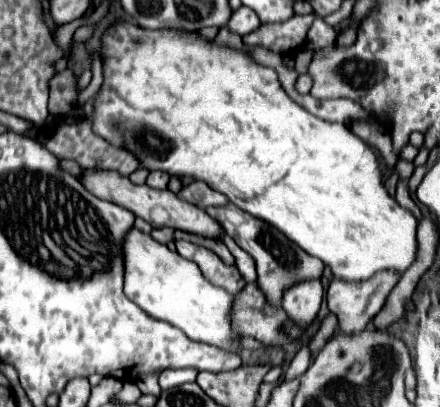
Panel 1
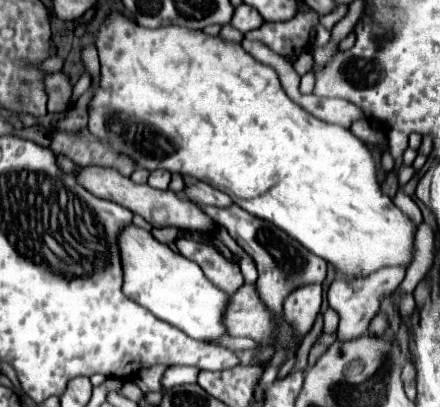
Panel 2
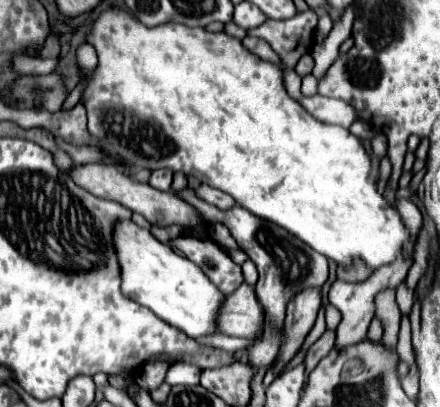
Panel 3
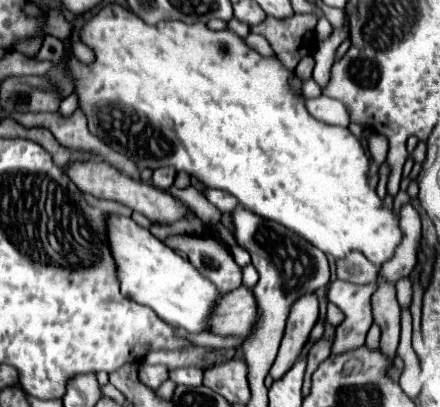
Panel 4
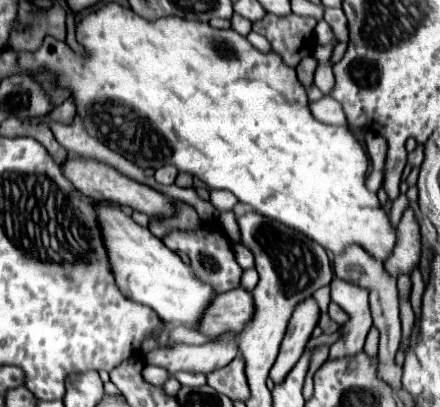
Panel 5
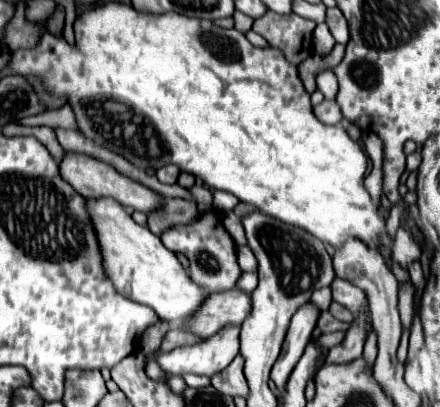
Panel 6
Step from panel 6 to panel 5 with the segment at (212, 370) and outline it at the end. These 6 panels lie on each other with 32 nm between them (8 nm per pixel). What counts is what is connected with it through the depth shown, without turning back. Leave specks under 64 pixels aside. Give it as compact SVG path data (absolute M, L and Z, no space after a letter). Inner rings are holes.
M226 332L202 346L174 346L174 348L158 348L146 356L148 364L156 364L168 370L168 374L176 372L200 372L210 374L218 368L224 368L238 354L236 332Z

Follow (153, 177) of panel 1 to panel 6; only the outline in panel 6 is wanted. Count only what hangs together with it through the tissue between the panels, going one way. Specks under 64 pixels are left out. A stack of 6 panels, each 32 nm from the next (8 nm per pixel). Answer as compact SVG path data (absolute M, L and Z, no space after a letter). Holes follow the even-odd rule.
M168 164L166 168L156 170L156 176L162 184L176 184L178 174L180 174L180 168L176 168L176 164Z

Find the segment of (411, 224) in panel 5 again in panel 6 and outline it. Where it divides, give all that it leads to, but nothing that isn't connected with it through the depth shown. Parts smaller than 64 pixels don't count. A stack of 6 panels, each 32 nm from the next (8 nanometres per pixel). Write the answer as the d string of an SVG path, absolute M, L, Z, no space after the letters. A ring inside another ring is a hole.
M400 226L398 234L396 234L396 240L392 246L392 258L396 262L400 262L404 268L408 266L408 262L414 262L420 258L420 248L416 246L408 228L404 228L404 226Z

